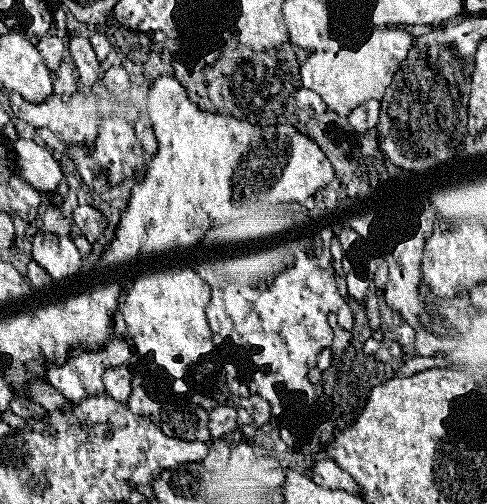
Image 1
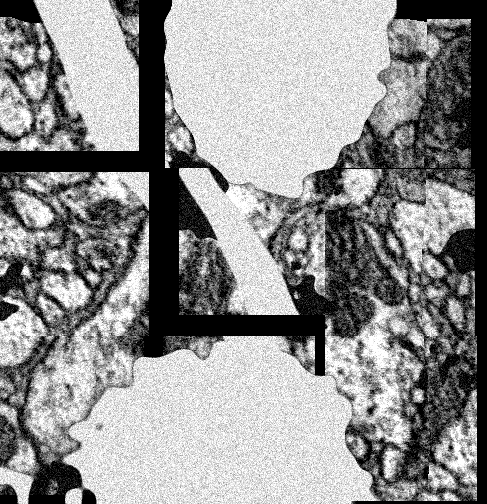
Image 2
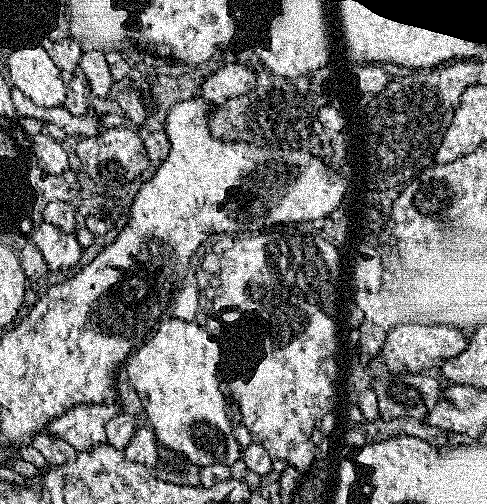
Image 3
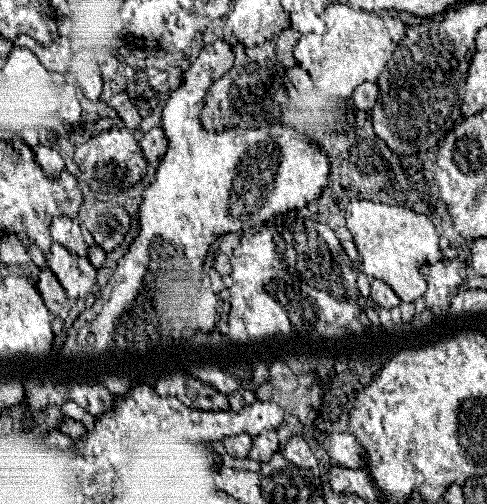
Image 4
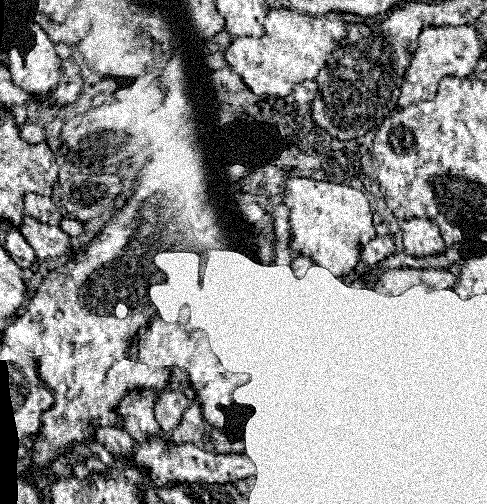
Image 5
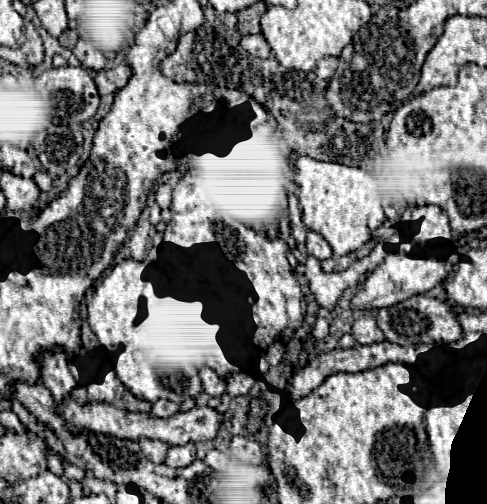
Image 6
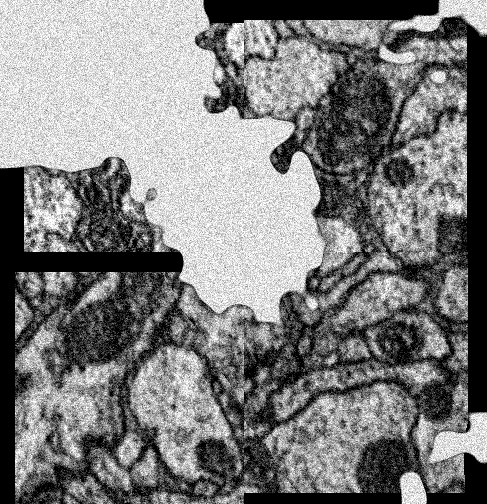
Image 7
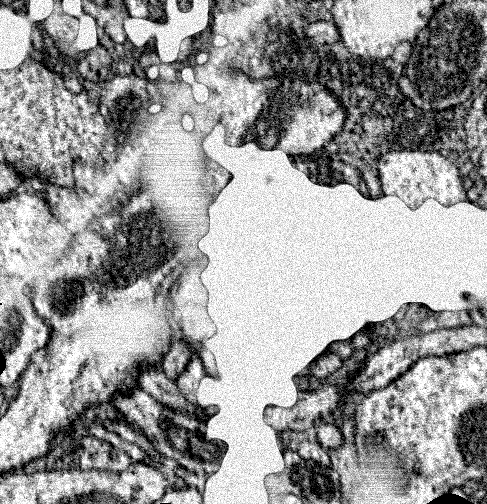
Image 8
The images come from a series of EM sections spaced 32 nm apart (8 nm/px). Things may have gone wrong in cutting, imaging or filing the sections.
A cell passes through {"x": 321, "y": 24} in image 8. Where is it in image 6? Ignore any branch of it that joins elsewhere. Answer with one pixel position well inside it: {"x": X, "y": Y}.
{"x": 255, "y": 45}

